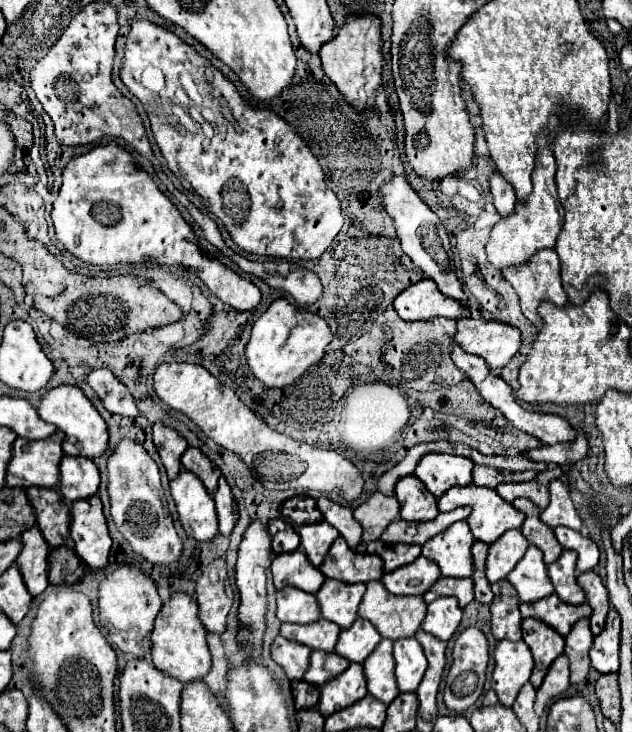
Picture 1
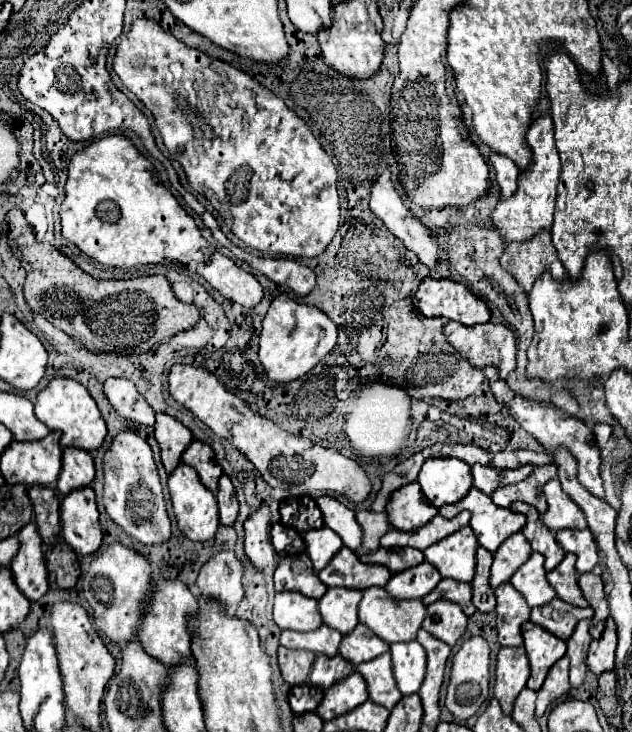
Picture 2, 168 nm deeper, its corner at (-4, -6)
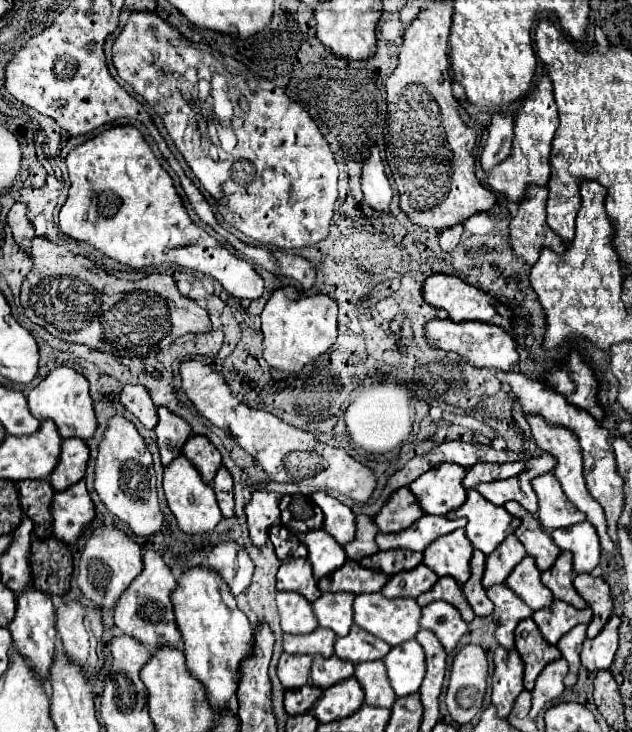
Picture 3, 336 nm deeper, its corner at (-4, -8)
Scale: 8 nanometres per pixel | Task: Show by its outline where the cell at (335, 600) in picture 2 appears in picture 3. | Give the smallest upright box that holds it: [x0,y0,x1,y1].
[314,594,354,636]

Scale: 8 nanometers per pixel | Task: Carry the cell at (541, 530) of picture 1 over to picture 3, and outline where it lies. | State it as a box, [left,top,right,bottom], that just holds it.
[504,502,560,572]

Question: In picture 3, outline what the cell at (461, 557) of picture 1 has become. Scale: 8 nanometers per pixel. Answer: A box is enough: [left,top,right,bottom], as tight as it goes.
[424,528,472,584]

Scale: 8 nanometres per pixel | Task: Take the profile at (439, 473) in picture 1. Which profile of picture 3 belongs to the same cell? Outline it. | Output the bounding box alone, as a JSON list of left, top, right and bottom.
[410,462,466,516]

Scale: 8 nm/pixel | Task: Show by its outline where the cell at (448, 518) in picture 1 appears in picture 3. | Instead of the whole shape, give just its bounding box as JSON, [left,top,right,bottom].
[376,514,466,550]

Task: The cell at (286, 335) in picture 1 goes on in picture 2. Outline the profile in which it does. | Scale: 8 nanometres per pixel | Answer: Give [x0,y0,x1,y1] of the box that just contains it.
[260,294,336,384]

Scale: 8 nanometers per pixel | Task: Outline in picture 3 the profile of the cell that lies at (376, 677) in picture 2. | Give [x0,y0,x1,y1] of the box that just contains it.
[354,662,396,708]

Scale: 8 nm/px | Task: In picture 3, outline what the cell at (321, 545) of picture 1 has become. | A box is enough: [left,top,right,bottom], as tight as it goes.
[304,530,346,580]

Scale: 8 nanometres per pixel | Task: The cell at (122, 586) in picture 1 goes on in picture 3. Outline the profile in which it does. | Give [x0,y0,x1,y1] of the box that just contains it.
[78,526,142,610]

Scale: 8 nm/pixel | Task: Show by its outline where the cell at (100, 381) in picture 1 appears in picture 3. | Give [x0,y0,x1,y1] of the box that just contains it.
[120,384,158,428]

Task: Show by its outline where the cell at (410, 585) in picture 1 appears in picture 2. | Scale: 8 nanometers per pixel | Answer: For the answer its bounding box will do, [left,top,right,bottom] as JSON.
[384,562,442,600]

